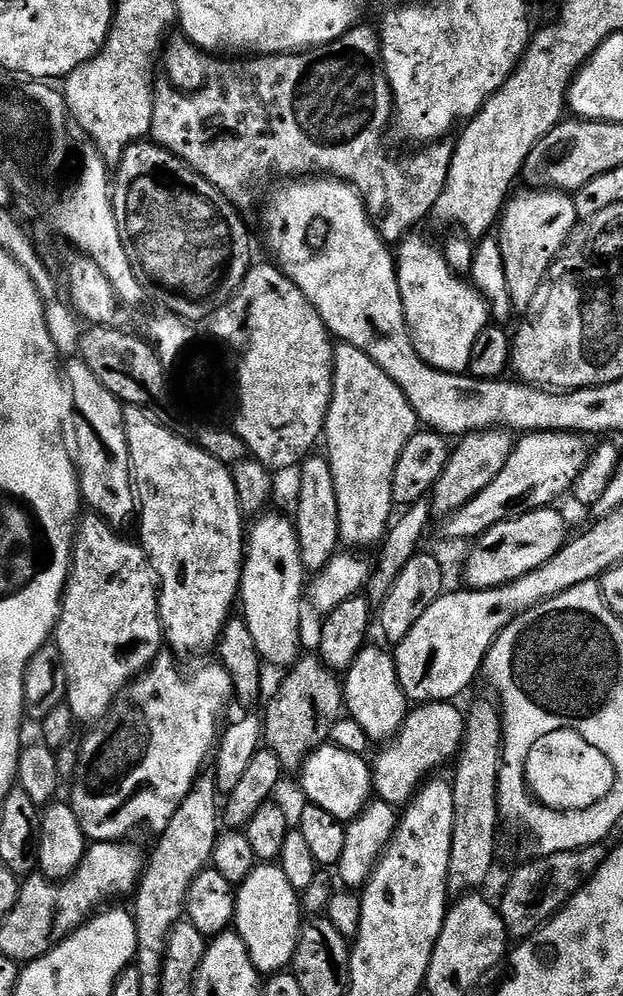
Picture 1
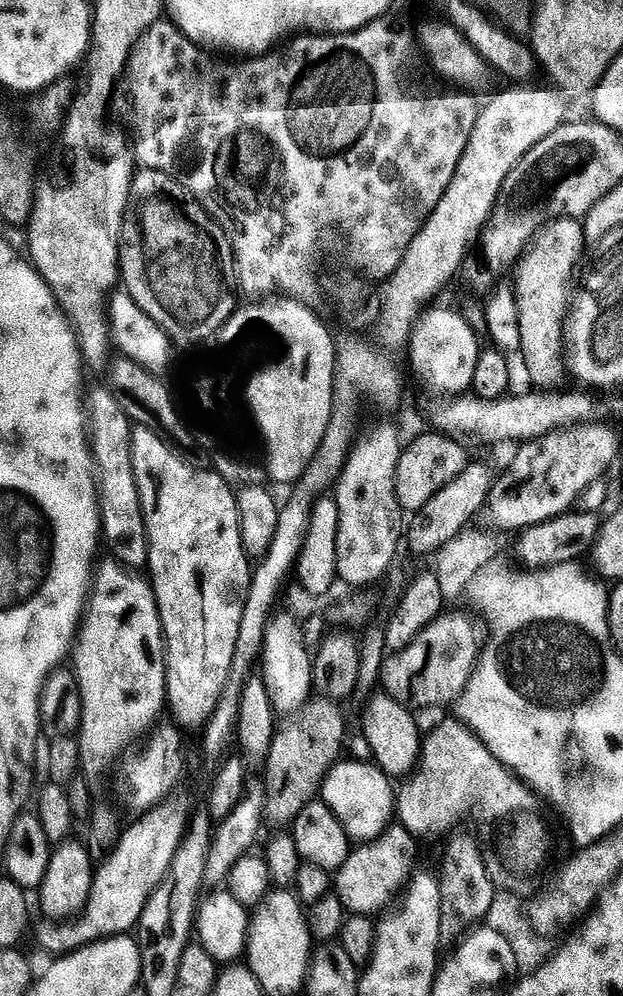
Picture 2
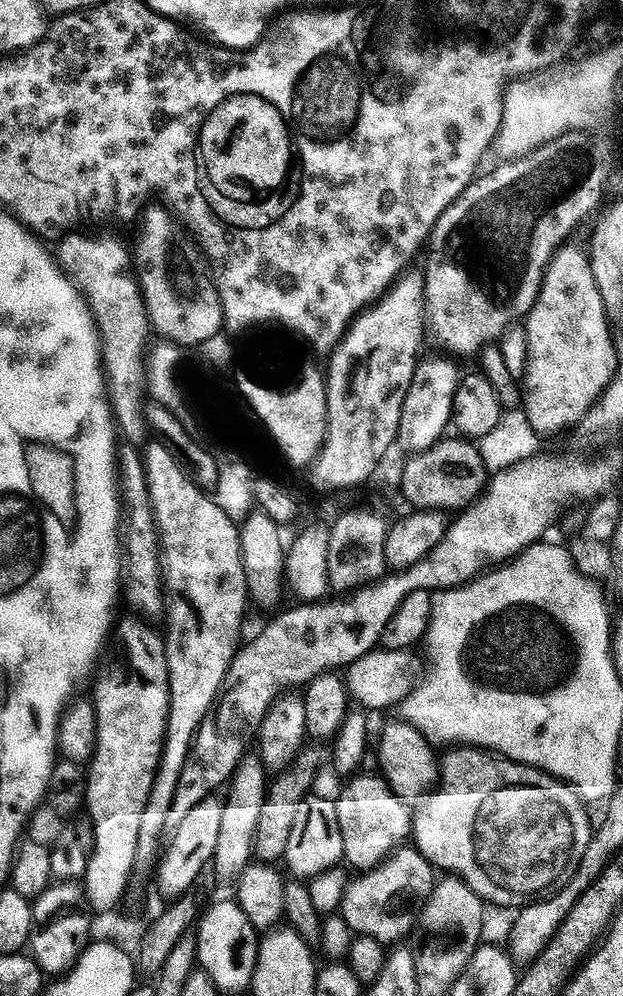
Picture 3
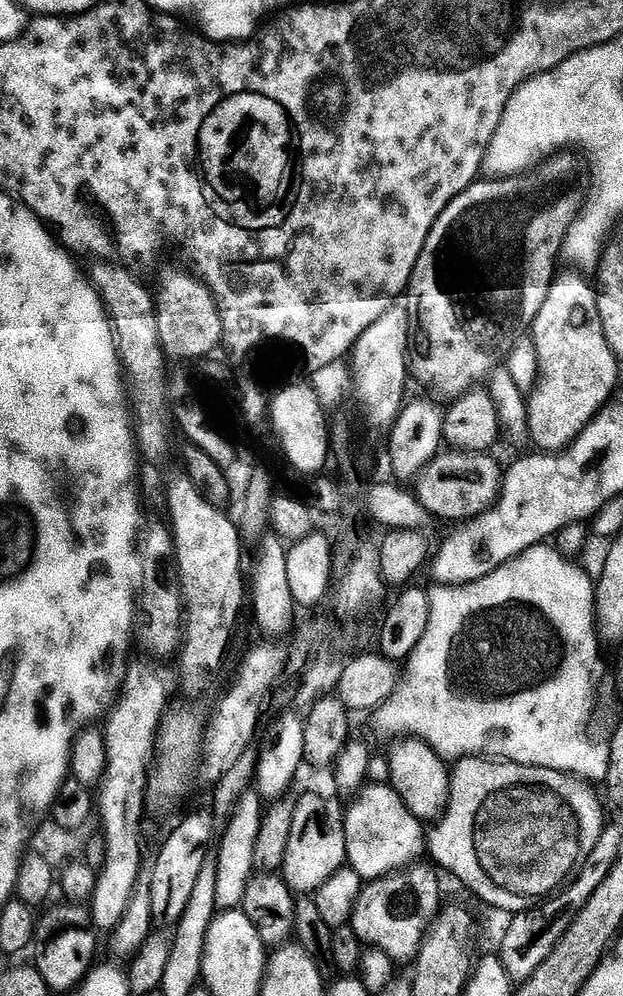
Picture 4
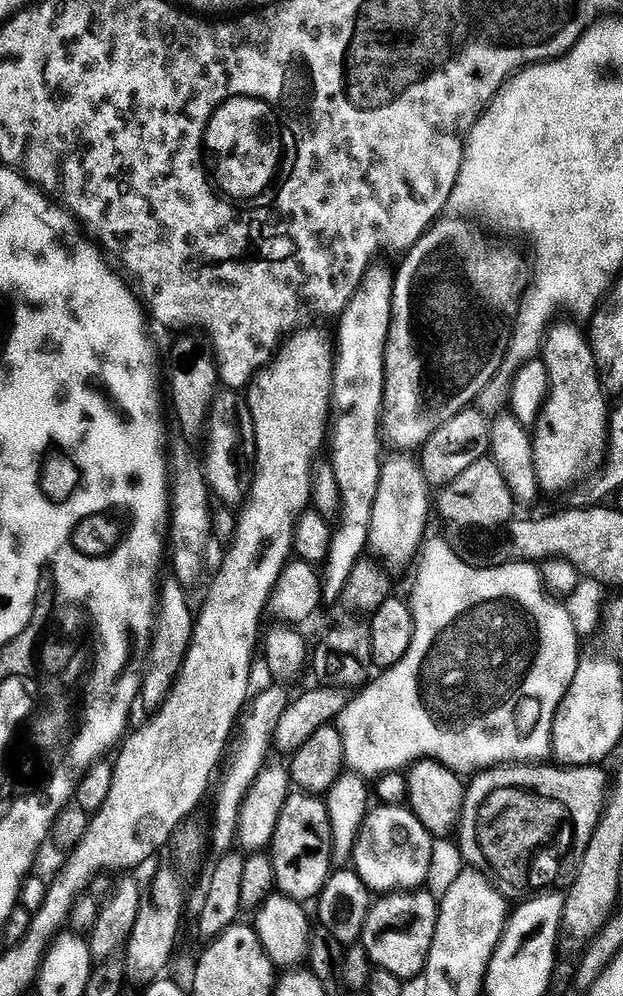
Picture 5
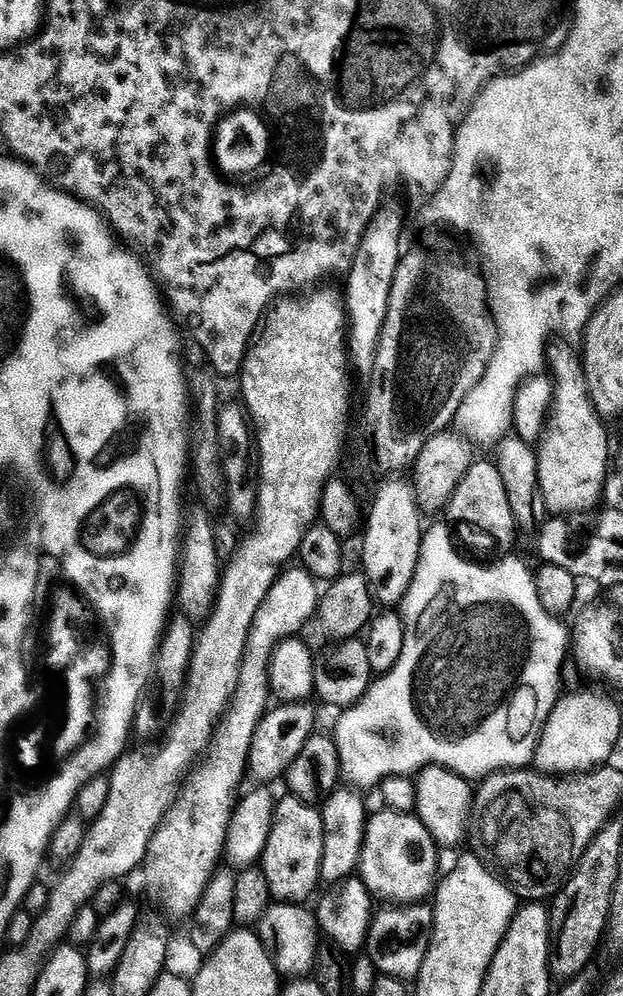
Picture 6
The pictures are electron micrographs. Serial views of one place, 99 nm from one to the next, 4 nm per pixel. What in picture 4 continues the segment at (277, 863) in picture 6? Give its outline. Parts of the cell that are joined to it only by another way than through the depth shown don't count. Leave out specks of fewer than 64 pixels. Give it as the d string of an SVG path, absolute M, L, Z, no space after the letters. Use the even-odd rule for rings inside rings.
M304 796L295 801L294 820L290 822L290 840L286 842L286 852L282 875L284 881L296 894L314 894L333 876L336 871L345 867L348 851L344 833L344 816L324 796Z

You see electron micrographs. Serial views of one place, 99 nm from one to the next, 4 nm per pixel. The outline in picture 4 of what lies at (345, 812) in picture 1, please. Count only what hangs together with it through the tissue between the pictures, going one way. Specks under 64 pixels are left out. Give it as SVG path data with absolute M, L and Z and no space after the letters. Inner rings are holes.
M369 783L349 804L352 805L348 812L346 808L344 816L347 863L360 875L361 881L381 880L421 859L420 851L426 848L426 832L420 829L421 821L388 784Z

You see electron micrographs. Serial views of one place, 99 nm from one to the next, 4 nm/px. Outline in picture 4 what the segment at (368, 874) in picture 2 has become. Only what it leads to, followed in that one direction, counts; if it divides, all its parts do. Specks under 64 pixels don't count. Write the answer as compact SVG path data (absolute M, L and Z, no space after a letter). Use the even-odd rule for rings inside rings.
M420 862L381 880L369 880L361 887L350 925L361 945L382 950L400 966L407 960L415 961L424 937L442 911L440 880L436 877L437 869L432 868Z

